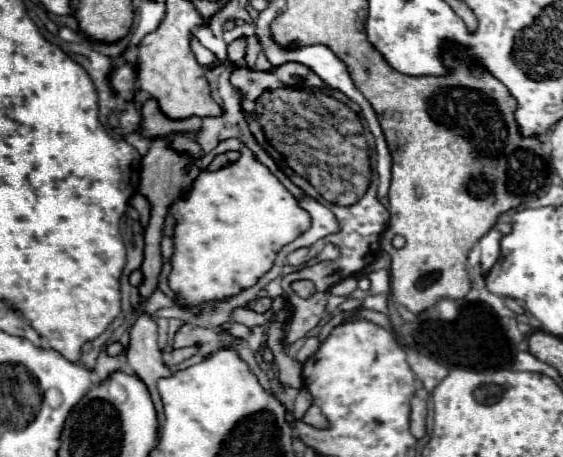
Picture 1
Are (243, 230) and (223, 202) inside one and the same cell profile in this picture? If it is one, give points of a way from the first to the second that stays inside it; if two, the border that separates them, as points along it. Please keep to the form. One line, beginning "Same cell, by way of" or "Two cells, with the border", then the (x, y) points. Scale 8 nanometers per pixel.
Same cell, by way of (239, 215)

